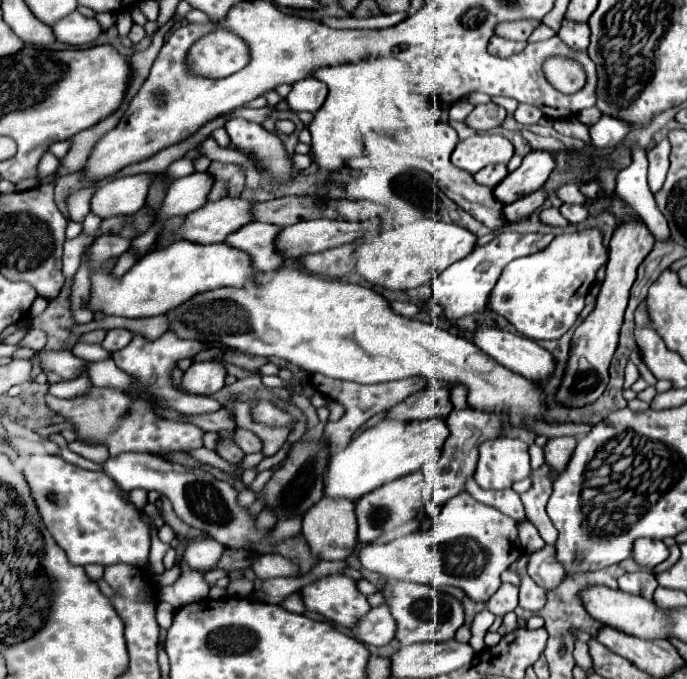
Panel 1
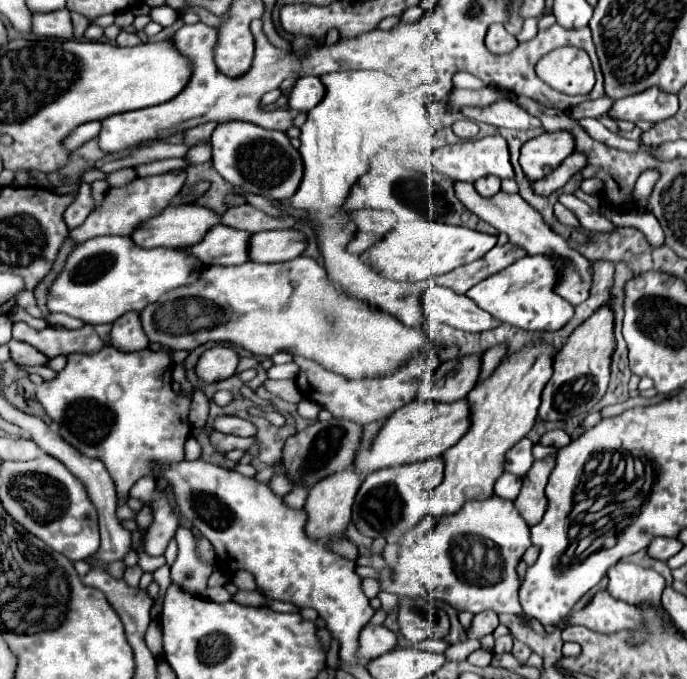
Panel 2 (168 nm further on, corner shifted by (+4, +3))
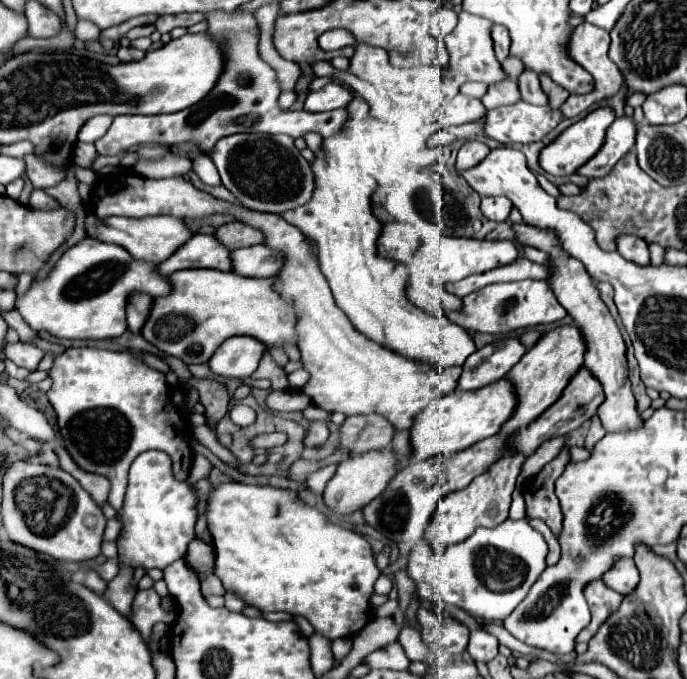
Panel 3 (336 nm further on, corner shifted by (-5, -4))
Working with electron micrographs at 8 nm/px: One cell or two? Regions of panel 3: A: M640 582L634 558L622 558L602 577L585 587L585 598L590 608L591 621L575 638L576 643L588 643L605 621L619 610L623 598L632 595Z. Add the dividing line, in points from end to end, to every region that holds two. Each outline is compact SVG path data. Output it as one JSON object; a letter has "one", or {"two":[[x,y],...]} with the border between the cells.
{"A":{"two":[[601,580],[613,589],[624,597]]}}

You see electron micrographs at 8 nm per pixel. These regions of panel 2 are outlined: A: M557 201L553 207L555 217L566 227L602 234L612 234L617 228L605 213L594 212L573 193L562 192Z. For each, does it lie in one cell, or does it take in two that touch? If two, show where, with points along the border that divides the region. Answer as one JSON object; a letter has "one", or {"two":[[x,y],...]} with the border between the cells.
{"A":{"two":[[558,202],[568,207],[575,214],[581,229]]}}

